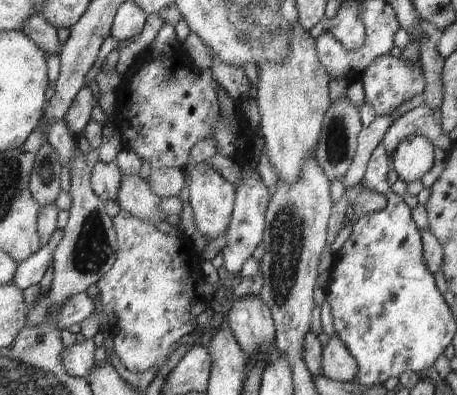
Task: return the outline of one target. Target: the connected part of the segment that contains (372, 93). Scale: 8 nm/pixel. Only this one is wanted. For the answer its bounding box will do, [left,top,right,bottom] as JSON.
[361,54,427,116]

